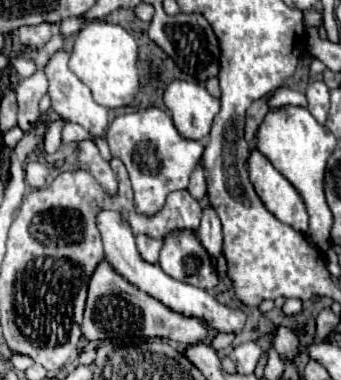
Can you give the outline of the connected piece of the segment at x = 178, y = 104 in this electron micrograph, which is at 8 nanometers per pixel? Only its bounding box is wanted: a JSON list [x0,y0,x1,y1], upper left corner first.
[164,80,220,140]

